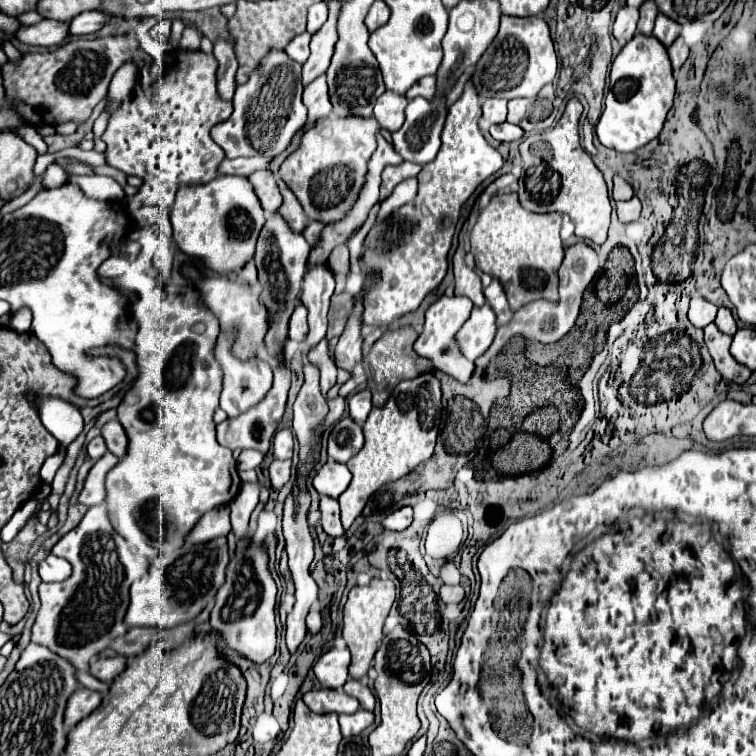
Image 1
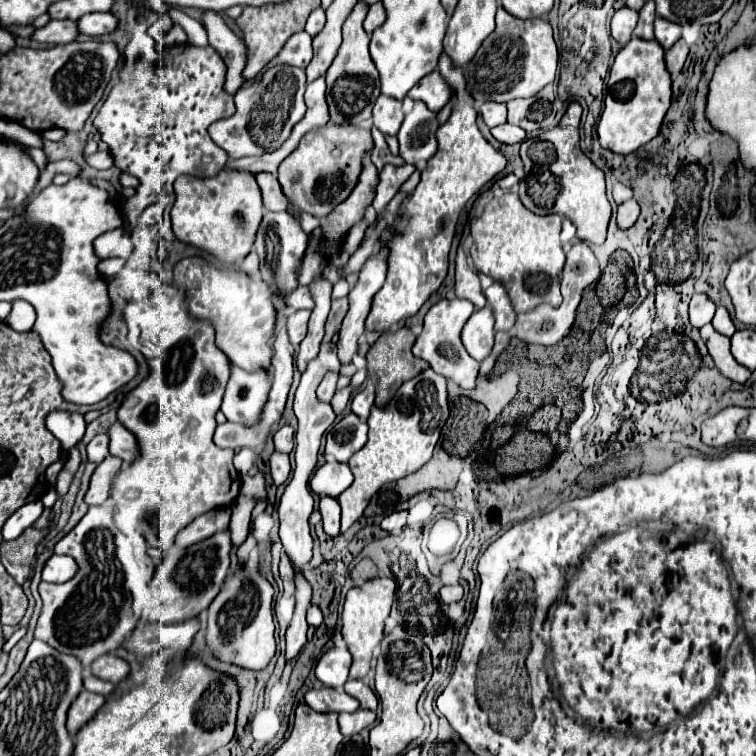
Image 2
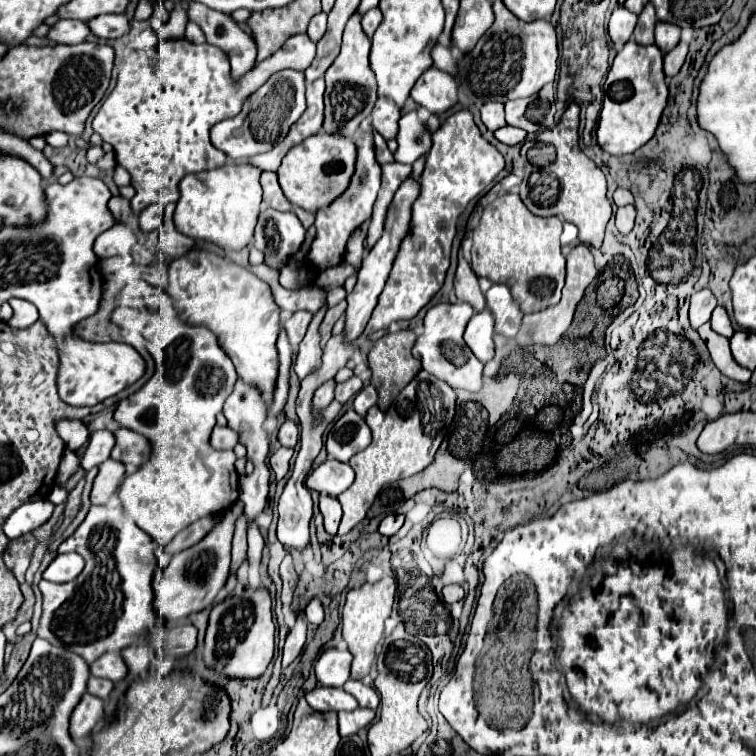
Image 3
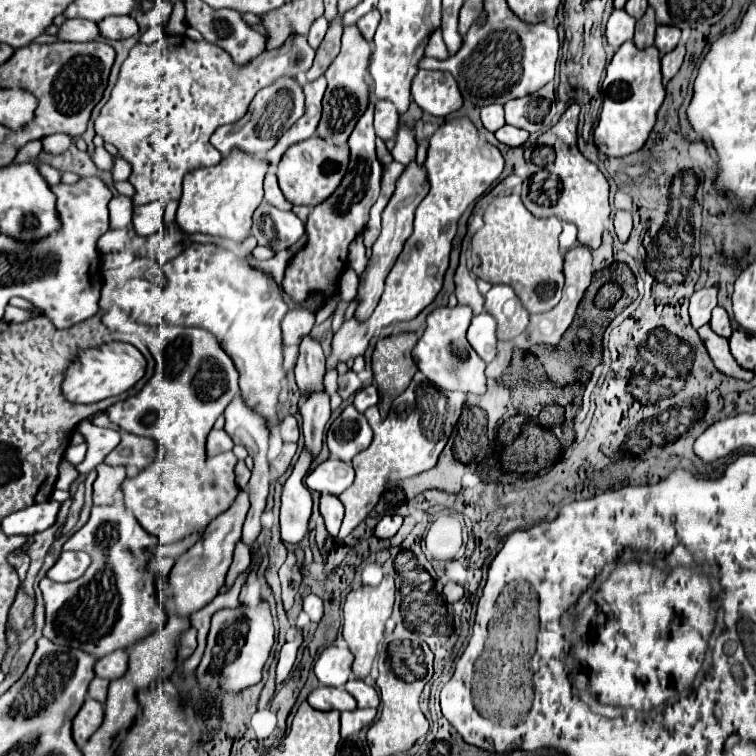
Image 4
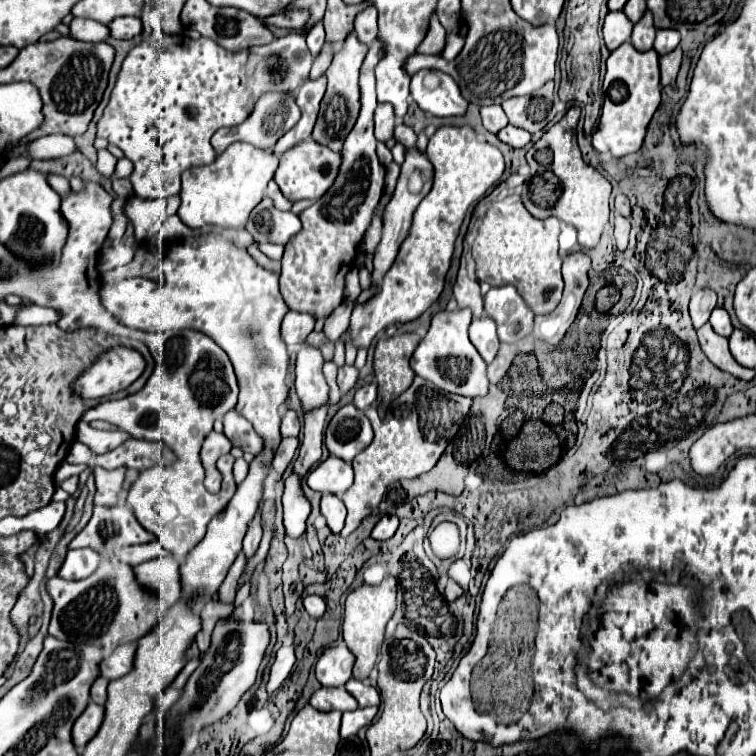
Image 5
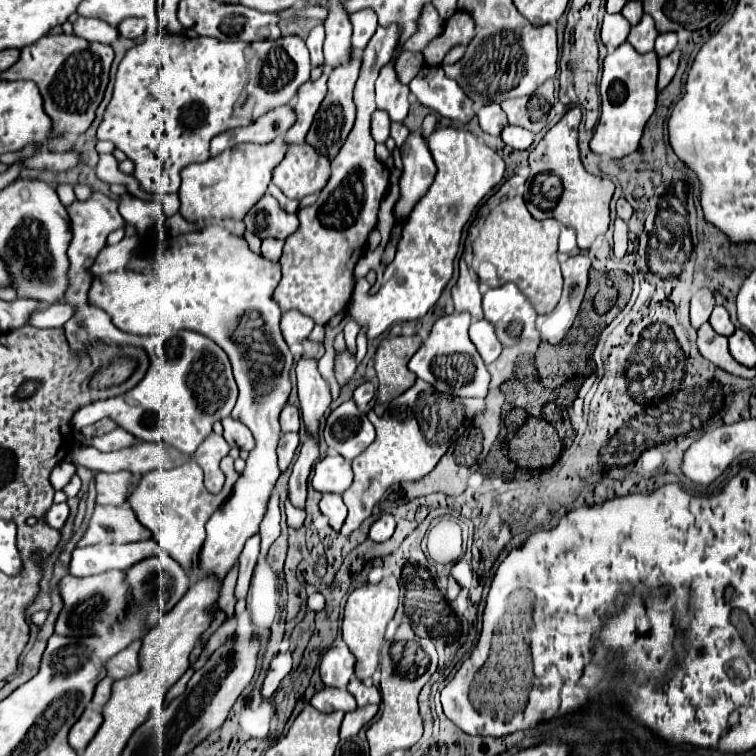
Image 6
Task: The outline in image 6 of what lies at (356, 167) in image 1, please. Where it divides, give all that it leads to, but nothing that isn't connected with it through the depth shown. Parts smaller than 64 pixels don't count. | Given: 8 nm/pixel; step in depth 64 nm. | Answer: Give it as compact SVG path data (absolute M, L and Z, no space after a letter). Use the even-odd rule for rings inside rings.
M292 144L286 158L272 174L272 182L288 198L304 198L320 192L330 178L330 162L308 144Z

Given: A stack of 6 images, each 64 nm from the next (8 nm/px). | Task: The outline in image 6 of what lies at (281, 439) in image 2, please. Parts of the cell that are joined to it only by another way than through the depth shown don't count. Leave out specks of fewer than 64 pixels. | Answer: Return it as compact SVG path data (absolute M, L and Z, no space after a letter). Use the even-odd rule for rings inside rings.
M286 404L284 410L280 412L280 426L284 432L298 432L300 428L300 412L294 404Z

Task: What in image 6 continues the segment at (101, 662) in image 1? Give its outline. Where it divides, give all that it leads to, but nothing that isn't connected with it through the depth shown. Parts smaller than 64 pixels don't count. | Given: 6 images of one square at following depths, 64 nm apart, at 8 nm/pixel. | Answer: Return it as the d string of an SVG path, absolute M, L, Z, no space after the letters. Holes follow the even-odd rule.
M140 640L132 642L128 648L118 652L108 660L108 676L114 680L128 678L140 668Z

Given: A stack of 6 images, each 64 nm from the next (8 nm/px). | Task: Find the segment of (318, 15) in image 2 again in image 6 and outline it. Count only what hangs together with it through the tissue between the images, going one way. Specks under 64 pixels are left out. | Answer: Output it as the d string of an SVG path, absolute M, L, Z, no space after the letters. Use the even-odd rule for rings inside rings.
M316 26L308 40L306 40L306 46L310 50L310 58L312 58L312 66L322 66L324 64L324 54L322 54L322 46L324 46L324 26Z

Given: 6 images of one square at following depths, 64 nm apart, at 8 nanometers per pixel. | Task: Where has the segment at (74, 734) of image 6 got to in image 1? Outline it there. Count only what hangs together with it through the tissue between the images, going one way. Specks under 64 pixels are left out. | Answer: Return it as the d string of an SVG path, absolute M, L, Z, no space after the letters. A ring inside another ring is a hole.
M78 688L72 698L68 700L68 708L64 714L64 726L66 730L72 730L80 720L90 716L102 702L102 694L88 690L88 688Z

